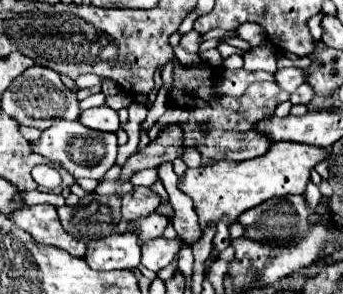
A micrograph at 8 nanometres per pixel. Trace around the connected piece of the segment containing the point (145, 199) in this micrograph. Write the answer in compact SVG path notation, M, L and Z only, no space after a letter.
M135 188L133 192L123 196L123 218L117 224L117 232L127 230L127 224L131 216L141 218L145 214L151 214L159 206L159 194L155 194L151 188Z

